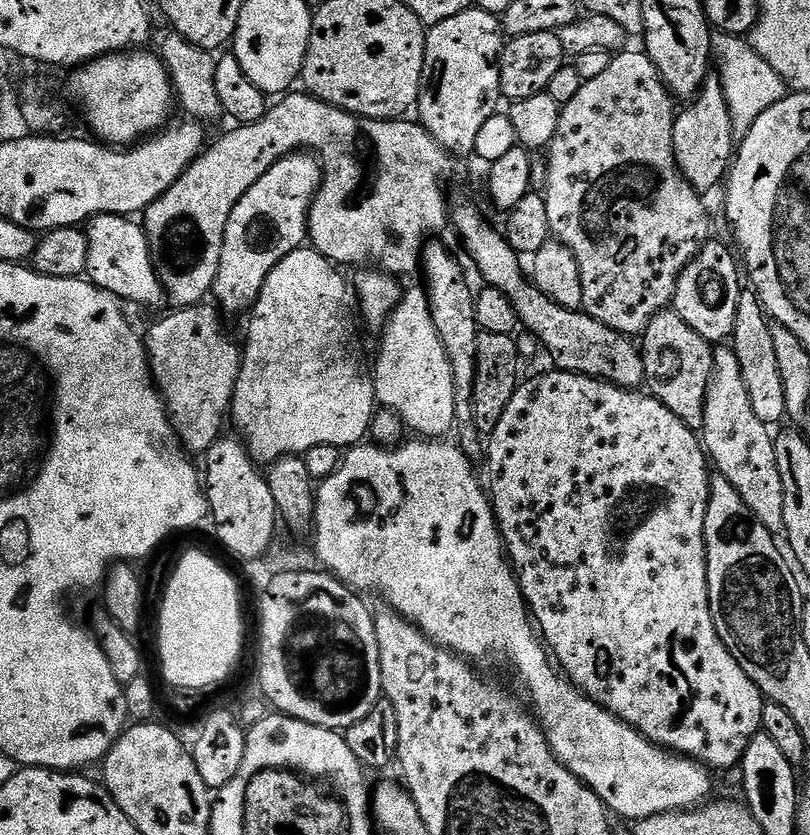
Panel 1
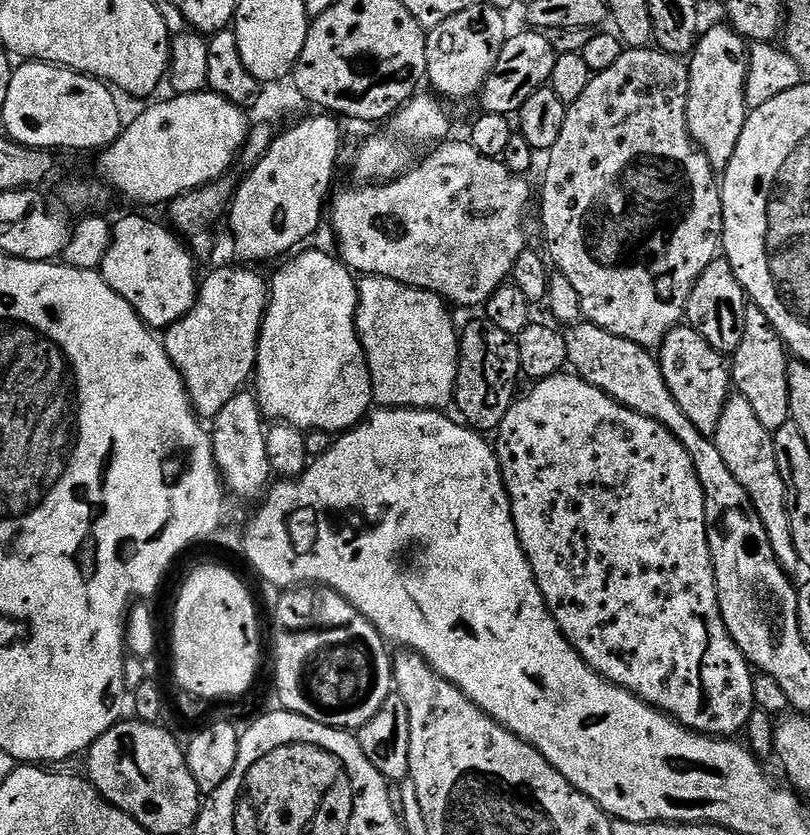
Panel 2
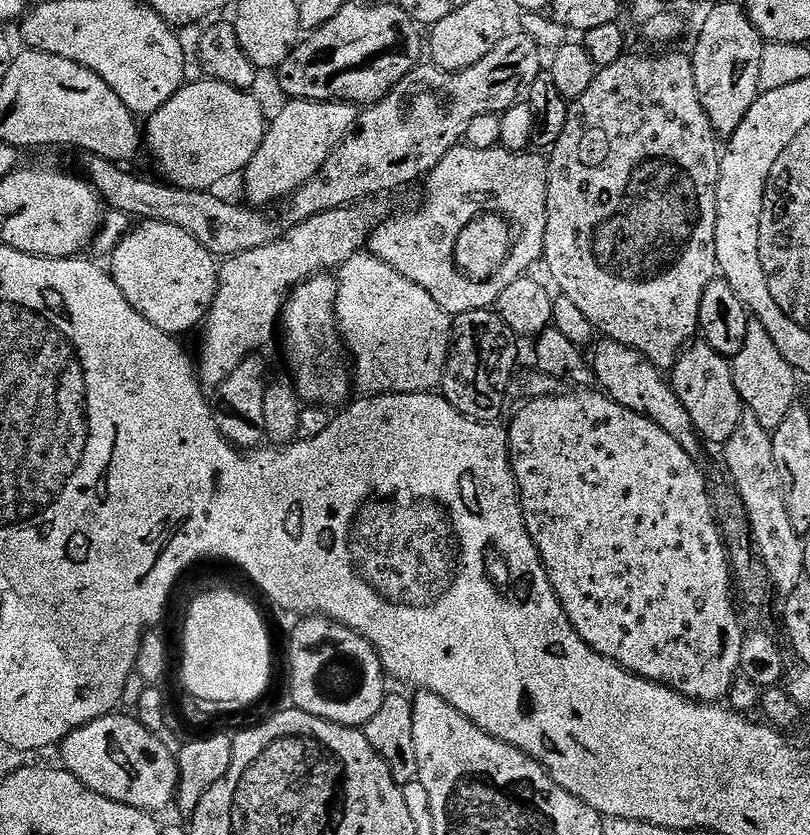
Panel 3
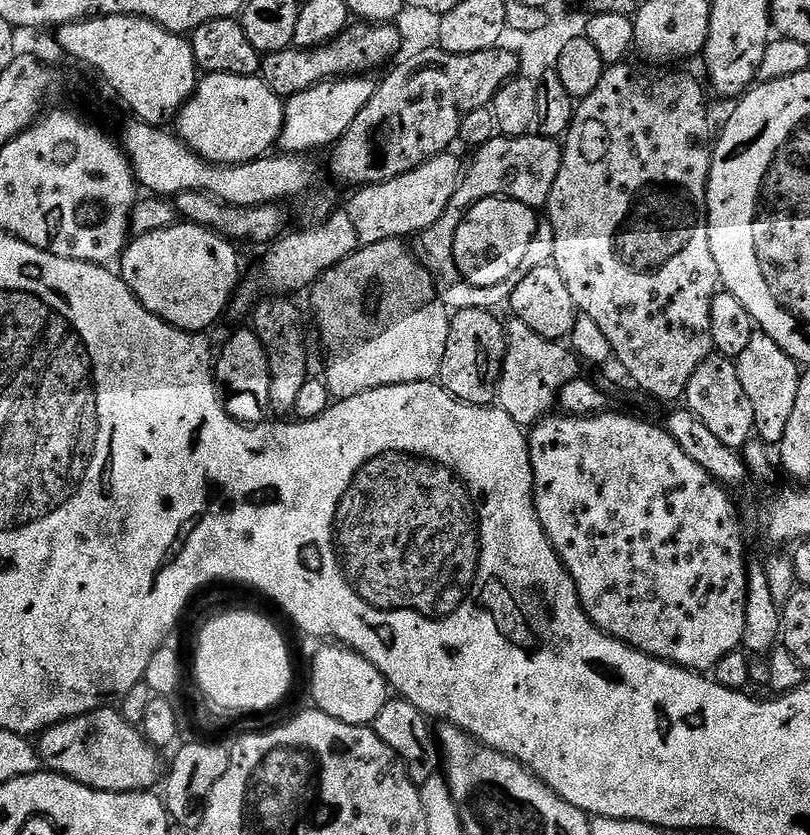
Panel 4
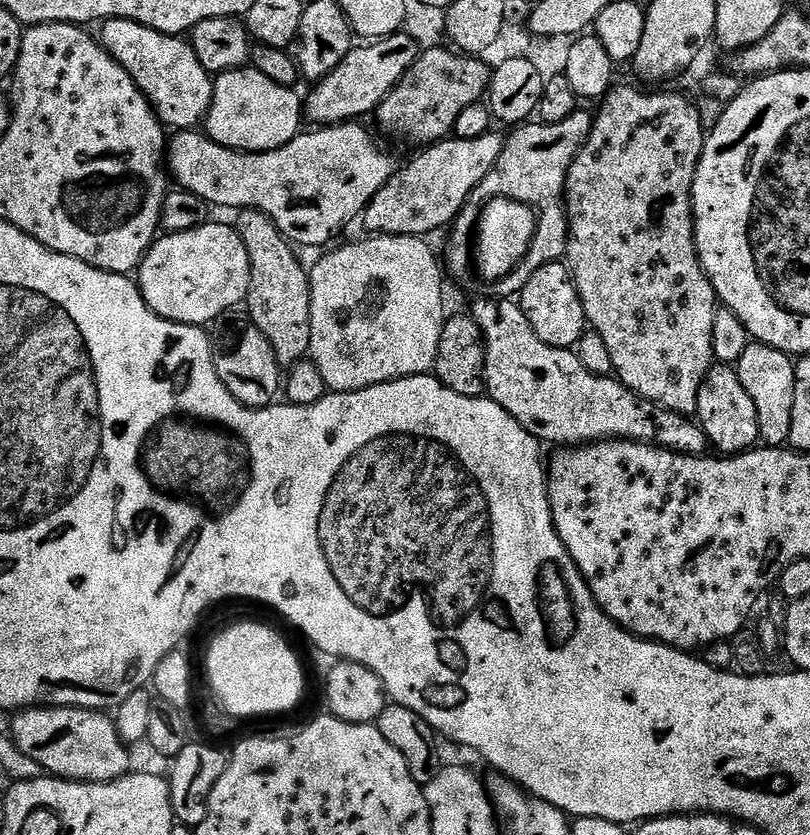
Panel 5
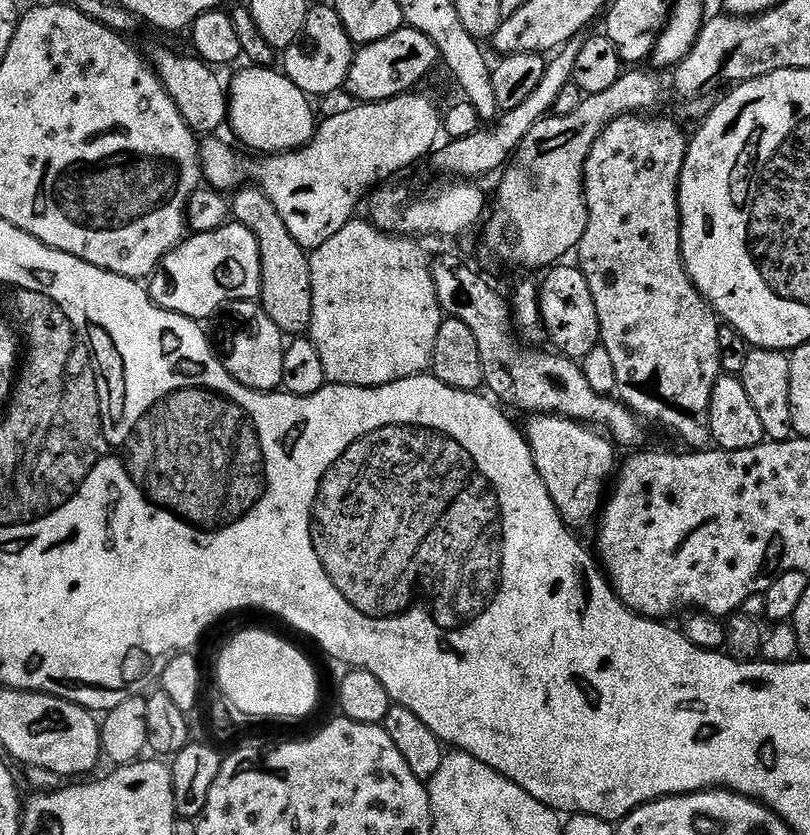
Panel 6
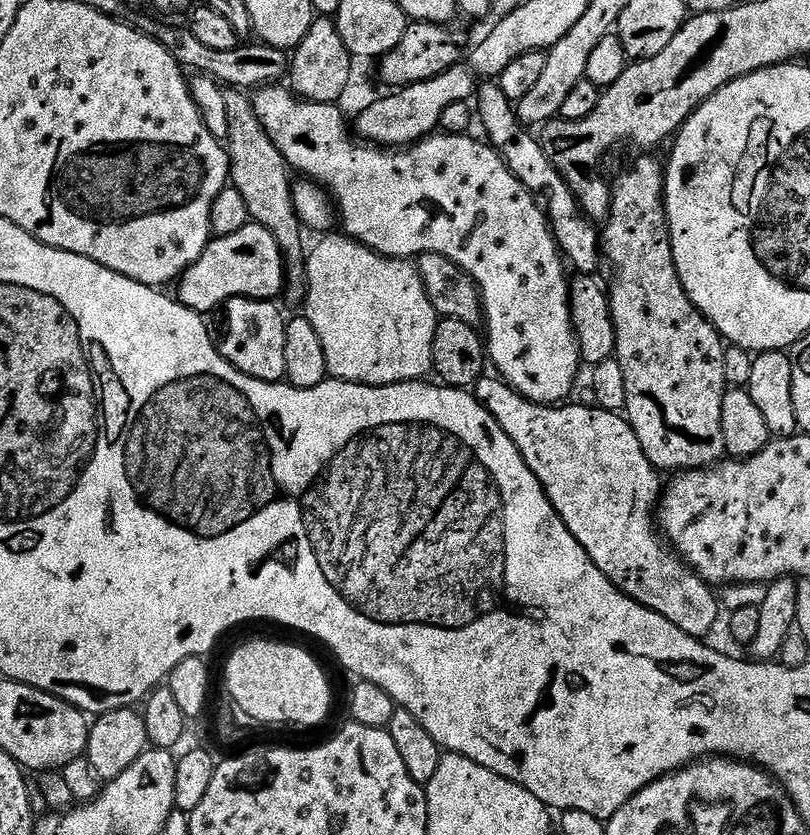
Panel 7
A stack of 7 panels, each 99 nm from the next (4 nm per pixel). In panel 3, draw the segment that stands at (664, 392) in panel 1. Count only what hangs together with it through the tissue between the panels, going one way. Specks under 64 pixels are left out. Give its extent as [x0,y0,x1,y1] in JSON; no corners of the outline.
[670,342,746,446]

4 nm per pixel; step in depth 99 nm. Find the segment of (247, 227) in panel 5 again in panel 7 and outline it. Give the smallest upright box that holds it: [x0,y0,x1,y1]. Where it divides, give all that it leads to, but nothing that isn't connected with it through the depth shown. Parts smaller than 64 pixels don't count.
[224,88,308,295]

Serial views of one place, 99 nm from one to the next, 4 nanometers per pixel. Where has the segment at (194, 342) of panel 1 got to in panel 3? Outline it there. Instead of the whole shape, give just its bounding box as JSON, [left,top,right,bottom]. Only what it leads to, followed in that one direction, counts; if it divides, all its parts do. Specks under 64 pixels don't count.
[198,206,374,390]

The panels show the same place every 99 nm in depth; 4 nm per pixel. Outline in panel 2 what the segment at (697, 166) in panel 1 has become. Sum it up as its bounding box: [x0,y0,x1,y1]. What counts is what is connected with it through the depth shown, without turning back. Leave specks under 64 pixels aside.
[686,23,750,174]

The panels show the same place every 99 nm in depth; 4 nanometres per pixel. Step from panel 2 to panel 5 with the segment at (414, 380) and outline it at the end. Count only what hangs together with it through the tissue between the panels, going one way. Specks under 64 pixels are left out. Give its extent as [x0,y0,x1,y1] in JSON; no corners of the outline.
[310,234,446,393]

